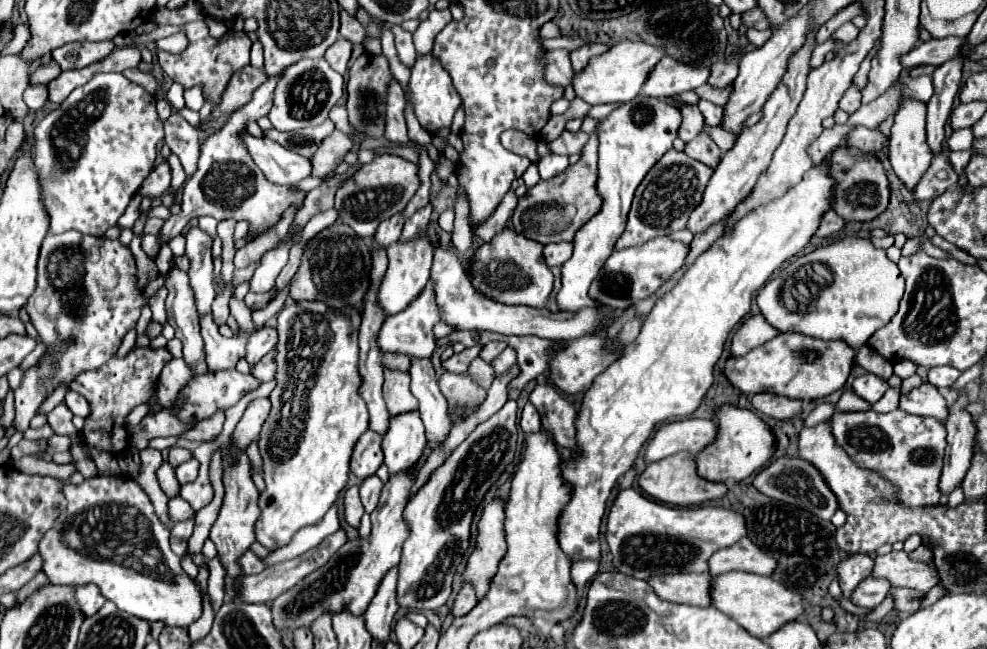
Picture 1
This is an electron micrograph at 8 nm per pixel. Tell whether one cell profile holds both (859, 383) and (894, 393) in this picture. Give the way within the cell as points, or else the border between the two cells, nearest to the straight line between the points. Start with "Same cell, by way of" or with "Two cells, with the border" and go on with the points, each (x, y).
Two cells, with the border (871, 405), (879, 401), (880, 398), (882, 398), (882, 396), (884, 395), (884, 393), (889, 389), (889, 387)

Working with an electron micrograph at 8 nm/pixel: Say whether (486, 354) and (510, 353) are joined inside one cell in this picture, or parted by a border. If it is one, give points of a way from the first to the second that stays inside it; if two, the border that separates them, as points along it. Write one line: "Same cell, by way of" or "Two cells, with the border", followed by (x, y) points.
Two cells, with the border (492, 365), (492, 362), (496, 360), (496, 358), (498, 358), (498, 356), (508, 347)

